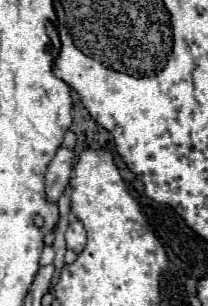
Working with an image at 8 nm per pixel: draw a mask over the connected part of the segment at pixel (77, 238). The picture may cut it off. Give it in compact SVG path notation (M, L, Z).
M71 220L69 222L69 228L67 228L67 248L73 250L75 254L79 254L83 250L83 246L87 244L87 238L85 238L85 228L79 220Z

